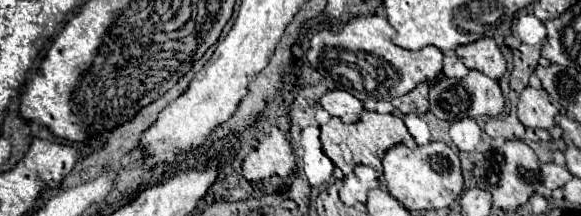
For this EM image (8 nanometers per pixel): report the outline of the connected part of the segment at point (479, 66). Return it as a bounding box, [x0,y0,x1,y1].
[455,38,507,80]

